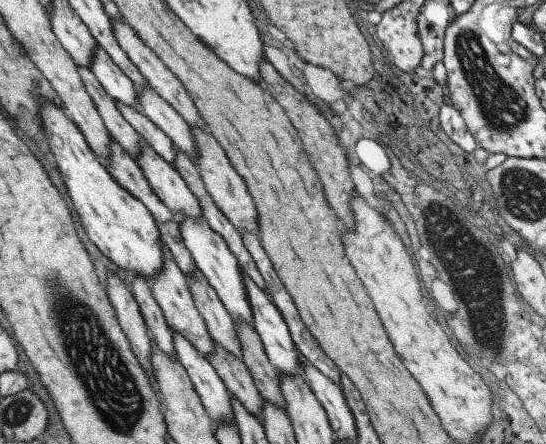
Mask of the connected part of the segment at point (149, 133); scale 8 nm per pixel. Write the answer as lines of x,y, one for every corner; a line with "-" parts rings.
115,99
114,102
121,115
140,134
143,143
151,146
157,152
157,155
160,155
174,167
176,148
169,136
162,129
159,129
146,115
143,115
140,110
129,107

